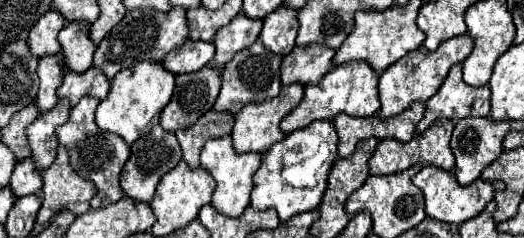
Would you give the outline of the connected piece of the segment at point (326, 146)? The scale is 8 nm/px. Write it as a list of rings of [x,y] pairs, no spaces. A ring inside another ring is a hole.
[[[331,120],[311,122],[307,128],[299,128],[287,134],[281,142],[273,144],[261,160],[261,168],[253,176],[251,206],[257,210],[273,208],[281,222],[301,212],[315,210],[327,190],[327,178],[337,160],[337,132]]]

